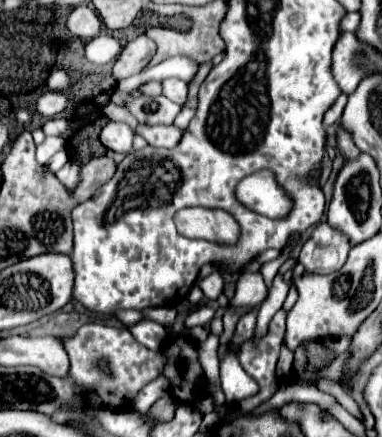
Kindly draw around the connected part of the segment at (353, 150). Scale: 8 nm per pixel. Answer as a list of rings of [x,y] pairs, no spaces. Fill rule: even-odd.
[[[338,125],[338,131],[336,131],[336,145],[338,145],[338,151],[342,153],[342,159],[344,163],[350,161],[350,159],[358,159],[360,157],[360,149],[358,145],[354,143],[354,137],[348,129],[344,129],[342,125]]]

